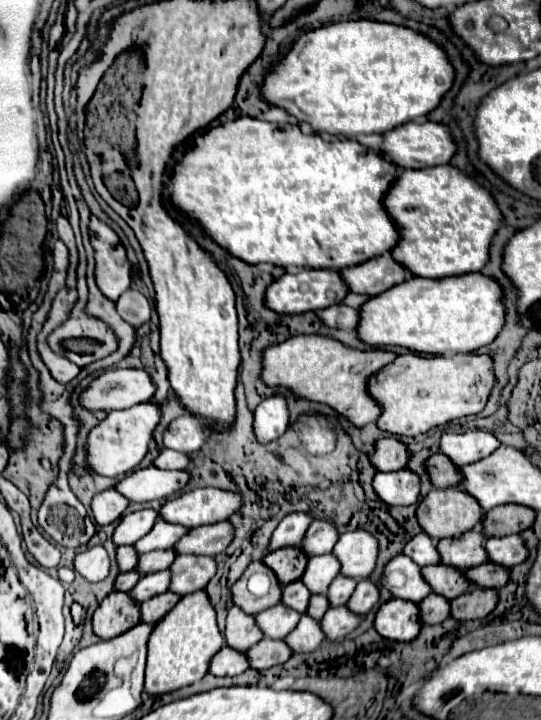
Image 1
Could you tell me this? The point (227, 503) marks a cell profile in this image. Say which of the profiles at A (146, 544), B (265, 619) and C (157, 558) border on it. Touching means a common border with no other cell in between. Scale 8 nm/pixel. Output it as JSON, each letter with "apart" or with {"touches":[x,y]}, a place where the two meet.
{"A":{"touches":[174,523]},"B":"apart","C":"apart"}

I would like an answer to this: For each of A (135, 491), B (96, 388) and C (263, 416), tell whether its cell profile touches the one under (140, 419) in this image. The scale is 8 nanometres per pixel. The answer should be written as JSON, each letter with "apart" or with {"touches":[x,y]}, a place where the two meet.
{"A":{"touches":[126,473]},"B":{"touches":[128,407]},"C":"apart"}

